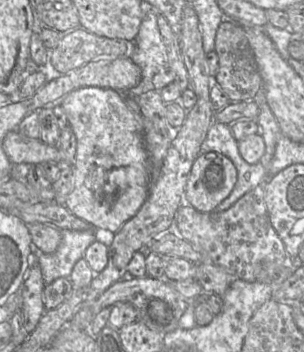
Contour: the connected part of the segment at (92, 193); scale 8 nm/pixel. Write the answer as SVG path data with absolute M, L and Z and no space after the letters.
M86 86L60 99L77 140L74 188L64 205L73 215L90 223L95 229L116 233L137 214L150 192L150 162L143 139L142 118L127 105L124 95L113 89Z

